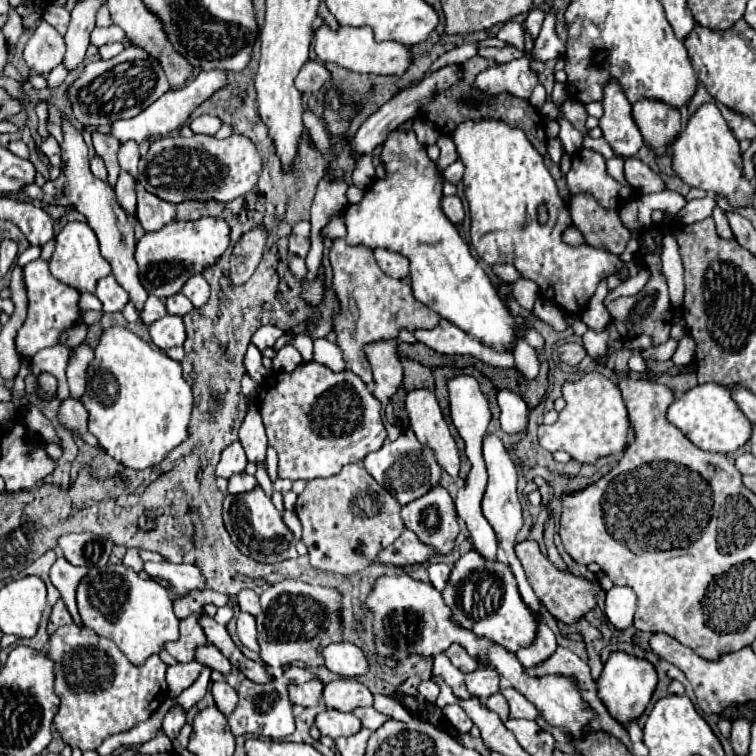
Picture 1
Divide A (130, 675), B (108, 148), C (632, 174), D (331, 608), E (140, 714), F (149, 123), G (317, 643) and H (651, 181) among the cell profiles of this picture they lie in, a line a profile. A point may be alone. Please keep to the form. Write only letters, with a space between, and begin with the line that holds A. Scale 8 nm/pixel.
A E
B
C H
D G
F

